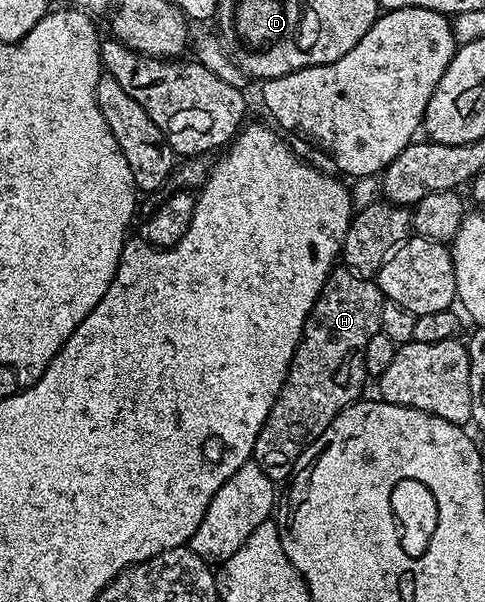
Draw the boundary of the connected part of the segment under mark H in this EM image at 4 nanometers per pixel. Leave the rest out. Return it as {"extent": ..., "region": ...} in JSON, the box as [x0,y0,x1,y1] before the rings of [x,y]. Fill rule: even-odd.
{"extent":[253,265,384,481],"region":[[[339,265],[327,277],[327,284],[319,294],[319,300],[313,305],[309,317],[303,326],[303,339],[297,345],[295,356],[283,388],[275,398],[273,409],[255,438],[255,454],[253,461],[274,481],[290,480],[295,474],[295,466],[305,453],[307,446],[317,438],[341,414],[345,408],[360,398],[363,382],[369,379],[365,369],[365,345],[369,345],[369,337],[381,330],[381,305],[384,294],[378,282],[362,279],[346,267]]]}

